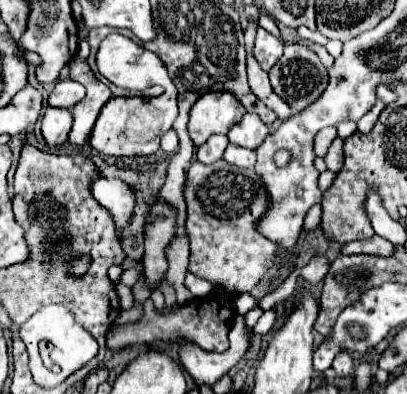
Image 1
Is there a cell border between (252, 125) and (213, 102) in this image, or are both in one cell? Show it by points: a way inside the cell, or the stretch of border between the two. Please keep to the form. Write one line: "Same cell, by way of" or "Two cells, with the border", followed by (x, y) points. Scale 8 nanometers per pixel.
Two cells, with the border (227, 135), (228, 131), (230, 131), (230, 129), (234, 125), (236, 125), (236, 123), (239, 123), (244, 118), (244, 115), (247, 112)

